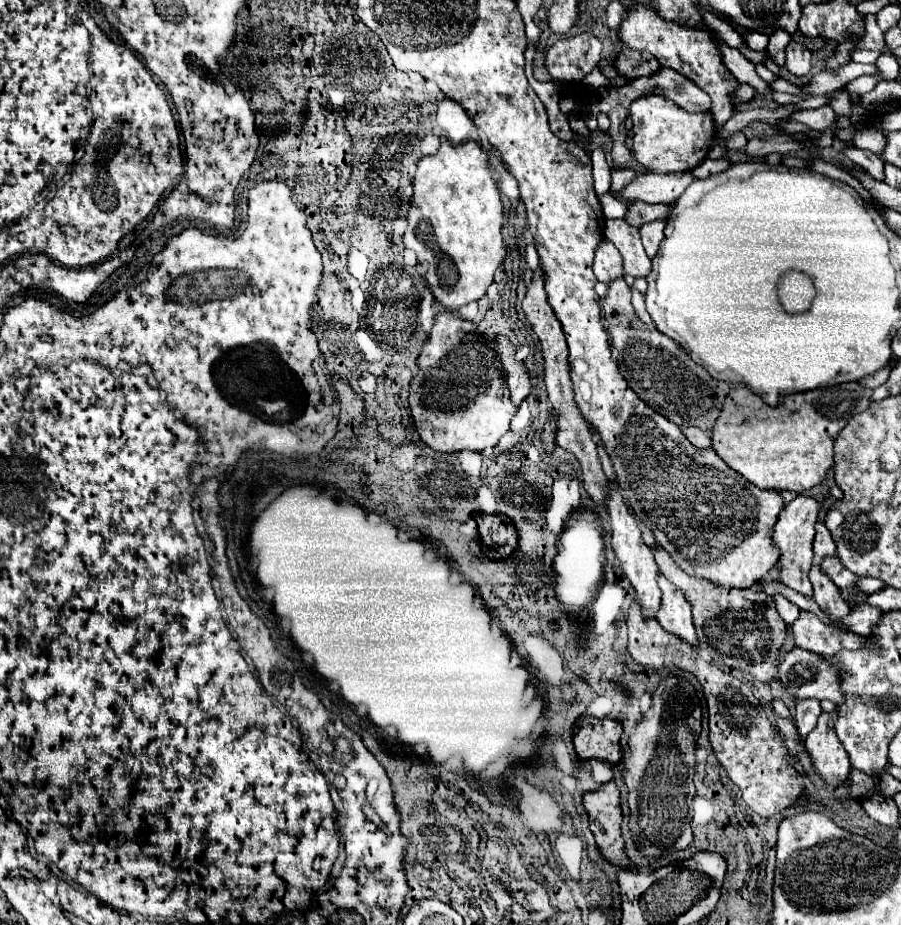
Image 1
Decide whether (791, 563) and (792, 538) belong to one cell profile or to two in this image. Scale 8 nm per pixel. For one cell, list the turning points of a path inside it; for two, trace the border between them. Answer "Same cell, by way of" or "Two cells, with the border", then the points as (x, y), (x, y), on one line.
Same cell, by way of (788, 552)

